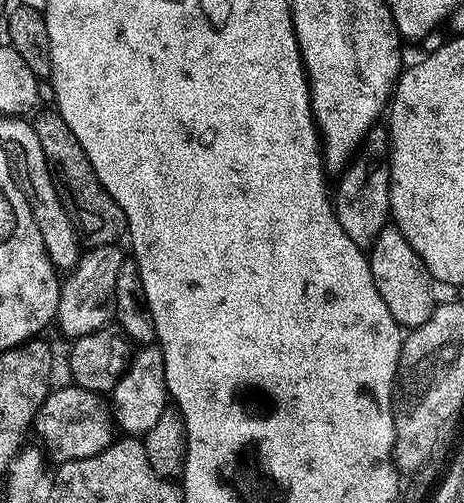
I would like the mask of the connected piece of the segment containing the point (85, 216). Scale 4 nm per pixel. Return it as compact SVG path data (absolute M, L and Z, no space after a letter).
M44 109L35 116L34 126L38 133L38 141L42 144L42 153L46 153L48 170L52 173L56 192L70 221L76 226L77 236L89 248L115 244L116 238L119 235L121 238L126 231L124 210L114 201L114 197L110 197L110 193L106 193L102 181L98 181L98 173L94 173L94 165L90 165L90 157L86 157L86 149L78 145L78 137L70 133L70 125L62 121L59 111Z

